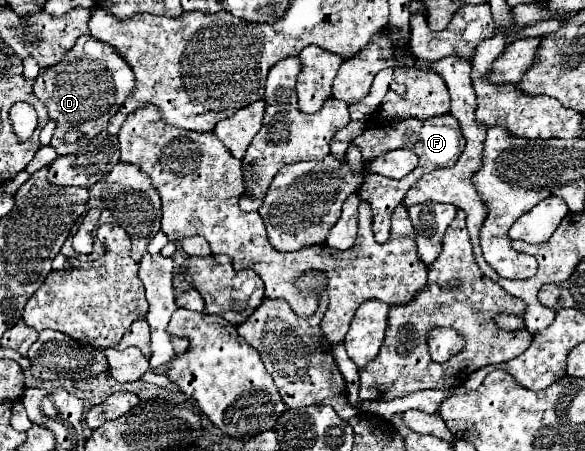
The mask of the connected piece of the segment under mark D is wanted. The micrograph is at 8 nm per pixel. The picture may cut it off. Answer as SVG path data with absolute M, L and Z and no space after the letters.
M89 34L79 36L77 44L65 54L65 58L59 64L43 70L33 82L33 94L47 106L49 118L57 122L51 146L61 156L75 154L79 148L79 144L63 142L63 134L69 126L83 130L87 138L95 138L107 130L111 112L115 112L115 108L119 108L119 104L123 104L123 100L133 92L135 76L125 58L113 46L99 42Z

